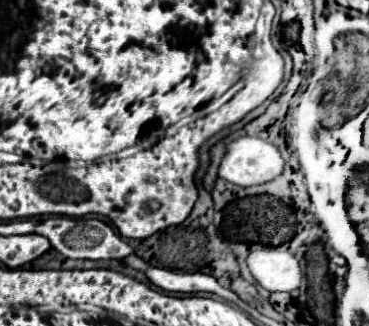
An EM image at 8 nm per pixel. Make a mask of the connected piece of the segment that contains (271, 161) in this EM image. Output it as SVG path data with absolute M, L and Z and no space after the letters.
M241 136L227 144L219 164L219 176L237 186L253 186L269 182L283 170L279 150L255 136Z

